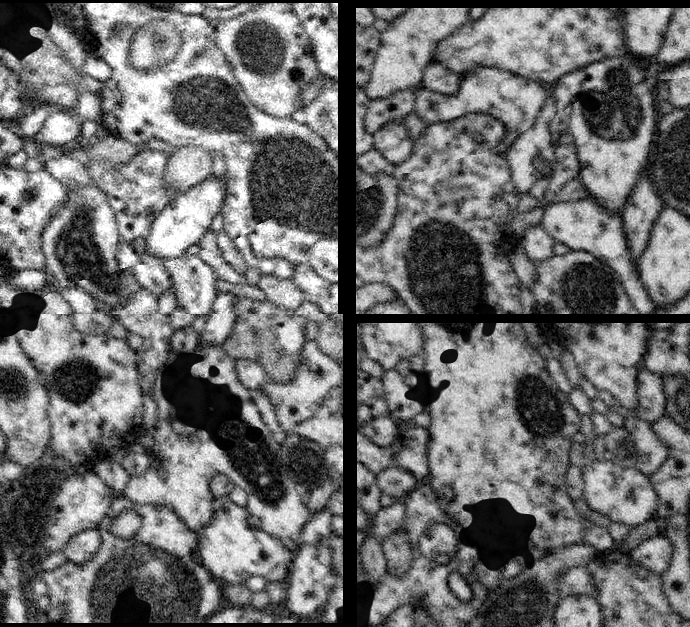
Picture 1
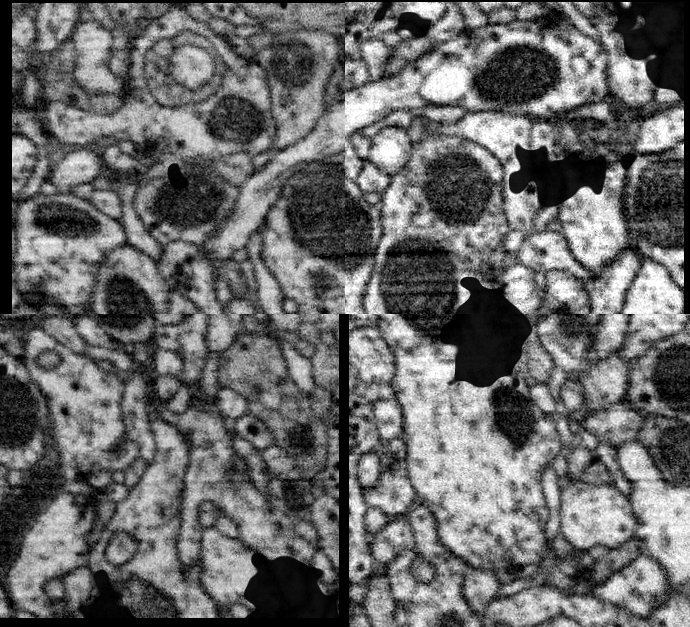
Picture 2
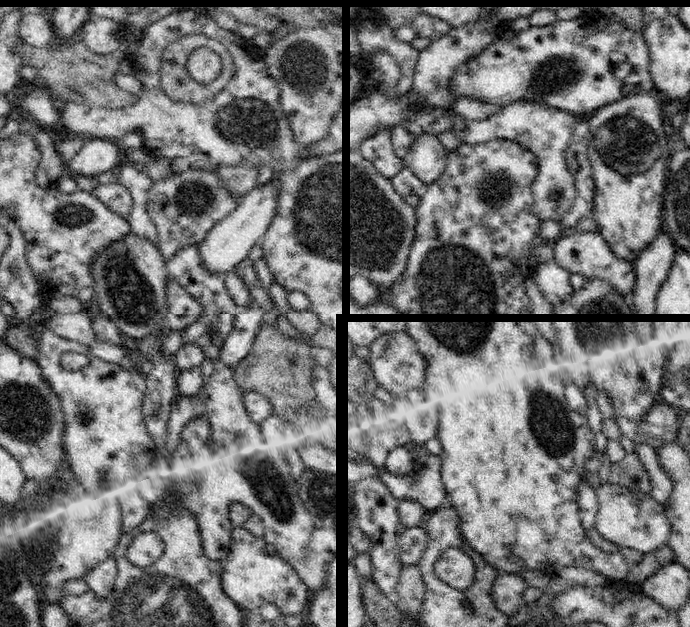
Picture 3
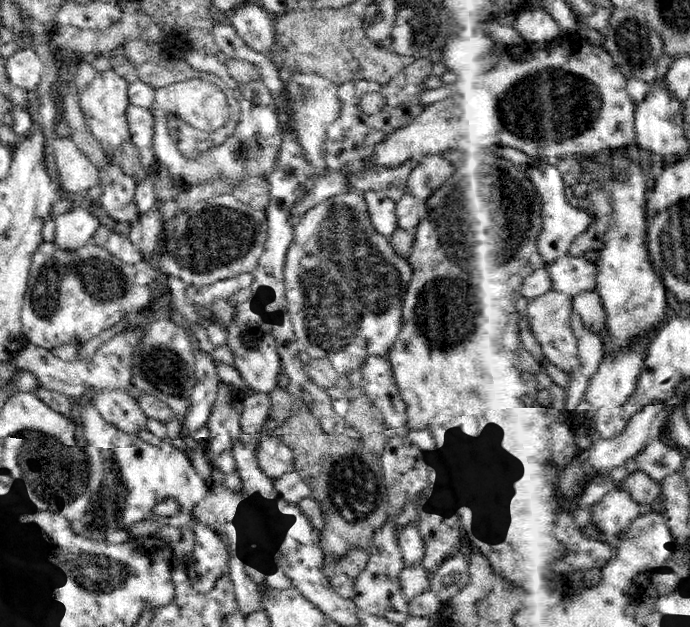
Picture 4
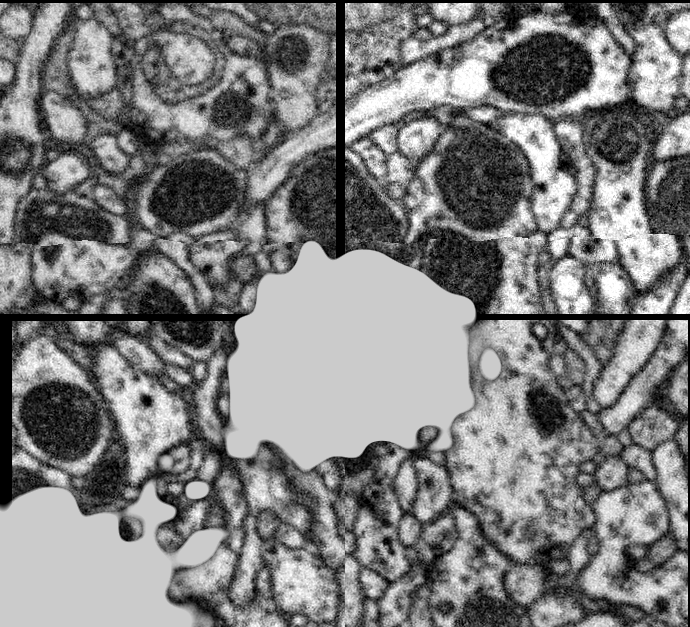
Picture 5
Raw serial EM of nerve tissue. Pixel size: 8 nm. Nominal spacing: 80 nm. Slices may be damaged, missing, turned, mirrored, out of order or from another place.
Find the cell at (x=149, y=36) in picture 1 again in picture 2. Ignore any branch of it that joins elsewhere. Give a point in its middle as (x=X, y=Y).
(x=168, y=93)

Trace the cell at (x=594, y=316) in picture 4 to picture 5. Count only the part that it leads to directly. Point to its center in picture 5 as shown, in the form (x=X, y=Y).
(x=617, y=298)

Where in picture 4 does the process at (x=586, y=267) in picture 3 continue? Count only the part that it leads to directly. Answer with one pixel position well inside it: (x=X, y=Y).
(x=570, y=275)

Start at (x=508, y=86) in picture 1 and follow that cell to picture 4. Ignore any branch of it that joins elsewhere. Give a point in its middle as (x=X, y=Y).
(x=561, y=224)

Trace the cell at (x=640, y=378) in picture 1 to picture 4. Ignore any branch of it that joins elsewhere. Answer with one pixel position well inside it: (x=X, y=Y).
(x=657, y=461)

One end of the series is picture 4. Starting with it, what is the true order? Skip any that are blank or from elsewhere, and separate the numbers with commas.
4, 5, 2, 3, 1

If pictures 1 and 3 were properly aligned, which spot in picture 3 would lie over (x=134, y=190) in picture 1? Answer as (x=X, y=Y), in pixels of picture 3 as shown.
(x=175, y=213)

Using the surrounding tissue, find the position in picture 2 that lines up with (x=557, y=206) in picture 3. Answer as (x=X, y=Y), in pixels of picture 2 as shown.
(x=520, y=205)

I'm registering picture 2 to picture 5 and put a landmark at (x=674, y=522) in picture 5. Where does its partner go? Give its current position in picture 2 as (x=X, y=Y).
(x=639, y=520)

